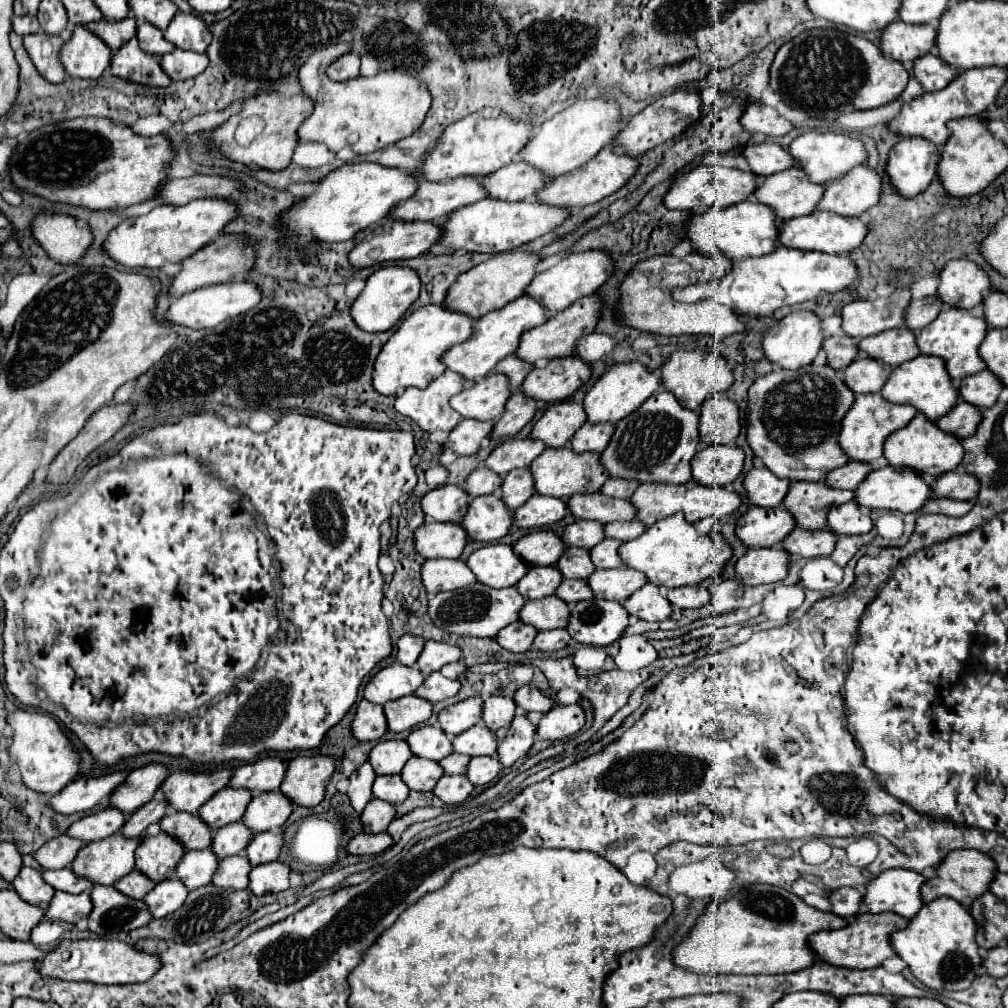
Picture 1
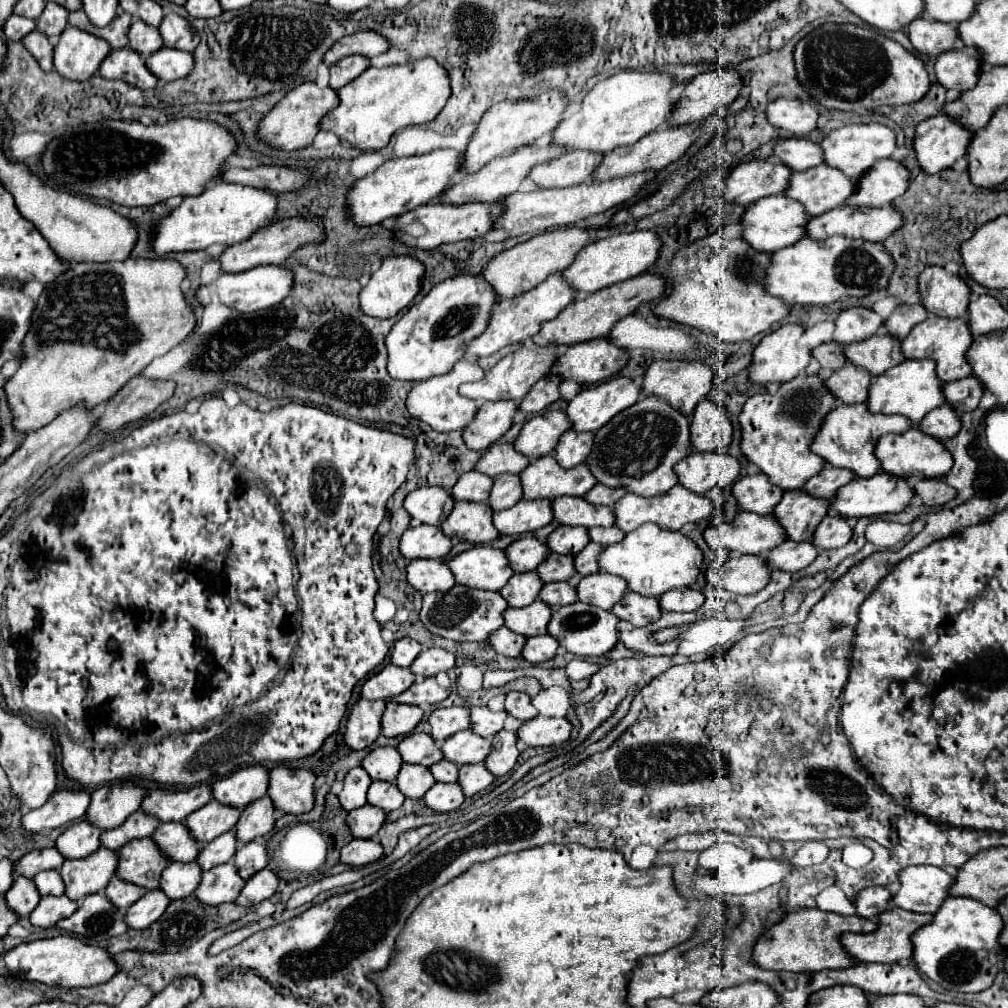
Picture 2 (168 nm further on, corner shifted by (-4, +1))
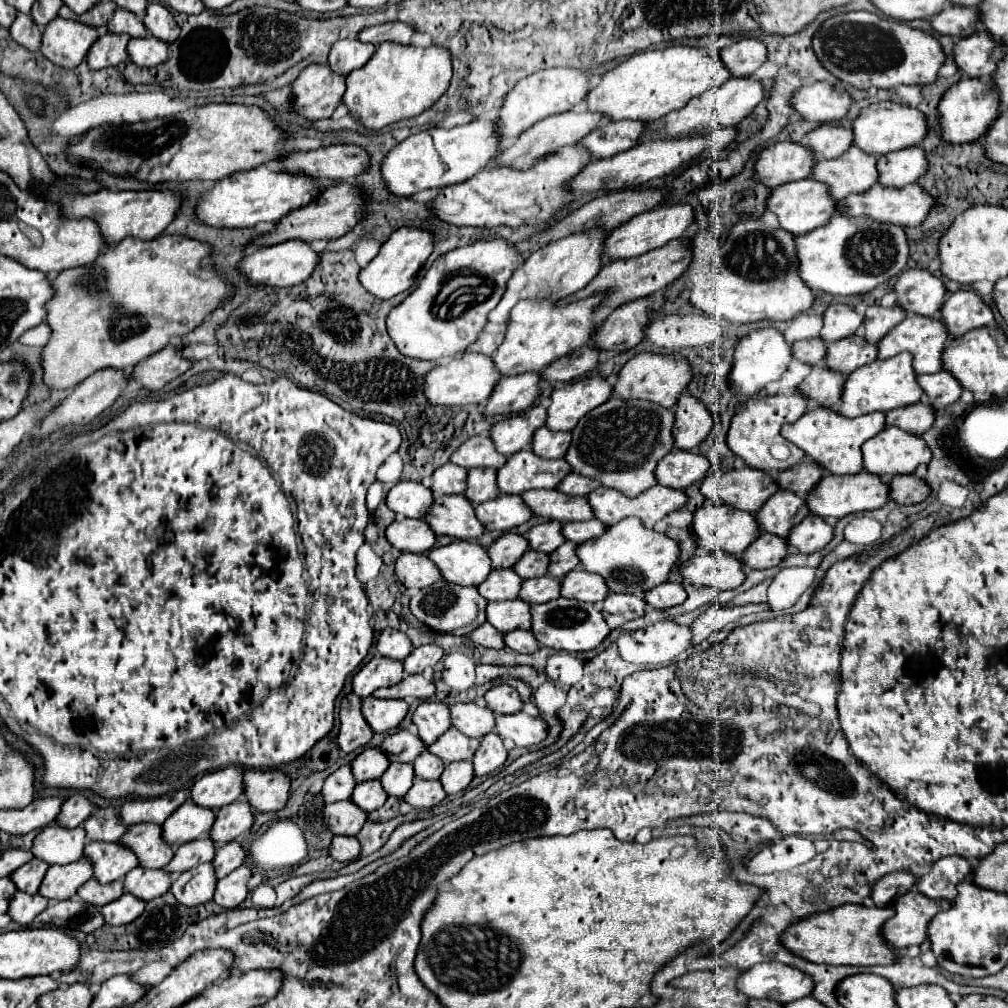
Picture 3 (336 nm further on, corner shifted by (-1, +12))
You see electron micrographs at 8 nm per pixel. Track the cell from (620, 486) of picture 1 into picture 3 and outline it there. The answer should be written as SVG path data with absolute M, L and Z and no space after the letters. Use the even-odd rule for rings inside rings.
M571 472L561 480L561 484L557 488L563 490L565 494L569 494L569 496L587 496L591 490L597 490L599 486L601 484L595 482L593 478L583 478L581 474Z

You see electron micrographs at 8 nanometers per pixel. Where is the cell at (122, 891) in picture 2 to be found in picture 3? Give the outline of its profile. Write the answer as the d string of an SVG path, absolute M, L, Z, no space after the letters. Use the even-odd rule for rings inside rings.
M95 878L87 880L81 890L77 892L77 896L85 902L91 902L91 904L97 904L97 906L105 906L113 900L117 900L121 894L123 894L123 882L117 880L117 882L111 882L111 884L99 884L95 882Z

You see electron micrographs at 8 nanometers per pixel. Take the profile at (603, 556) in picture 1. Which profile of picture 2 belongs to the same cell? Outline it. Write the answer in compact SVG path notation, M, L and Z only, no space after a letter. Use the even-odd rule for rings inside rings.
M588 543L578 555L574 555L574 565L576 565L576 573L578 575L590 575L590 573L596 573L598 571L598 565L596 565L596 557L598 553L602 551L604 547L602 545L594 545L594 543Z

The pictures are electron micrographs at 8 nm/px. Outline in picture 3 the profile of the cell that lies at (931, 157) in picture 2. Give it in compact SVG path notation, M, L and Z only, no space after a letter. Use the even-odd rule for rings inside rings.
M961 78L957 84L953 84L943 94L941 102L937 104L937 114L939 114L939 132L941 132L941 138L947 144L975 142L977 138L981 138L987 132L995 114L999 114L999 110L997 110L997 92L995 92L991 80ZM977 94L979 94L979 98L977 98Z

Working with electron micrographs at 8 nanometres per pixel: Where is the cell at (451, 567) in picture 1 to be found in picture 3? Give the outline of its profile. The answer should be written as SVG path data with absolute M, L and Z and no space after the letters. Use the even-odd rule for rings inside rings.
M401 554L395 560L395 574L405 588L427 588L441 580L439 568L425 554Z

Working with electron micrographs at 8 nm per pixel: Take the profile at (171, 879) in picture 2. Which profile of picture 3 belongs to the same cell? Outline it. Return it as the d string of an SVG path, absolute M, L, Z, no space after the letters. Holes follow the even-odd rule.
M137 866L131 870L131 874L125 876L125 890L135 894L141 900L153 900L169 892L173 882L173 874L167 874L167 870L147 870L143 866Z

